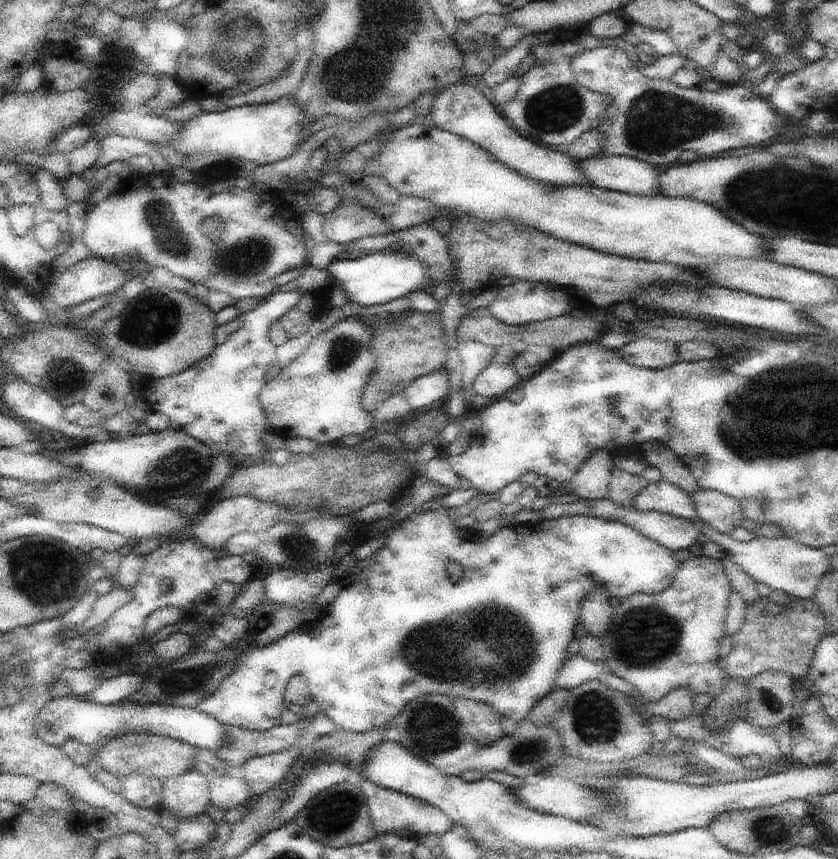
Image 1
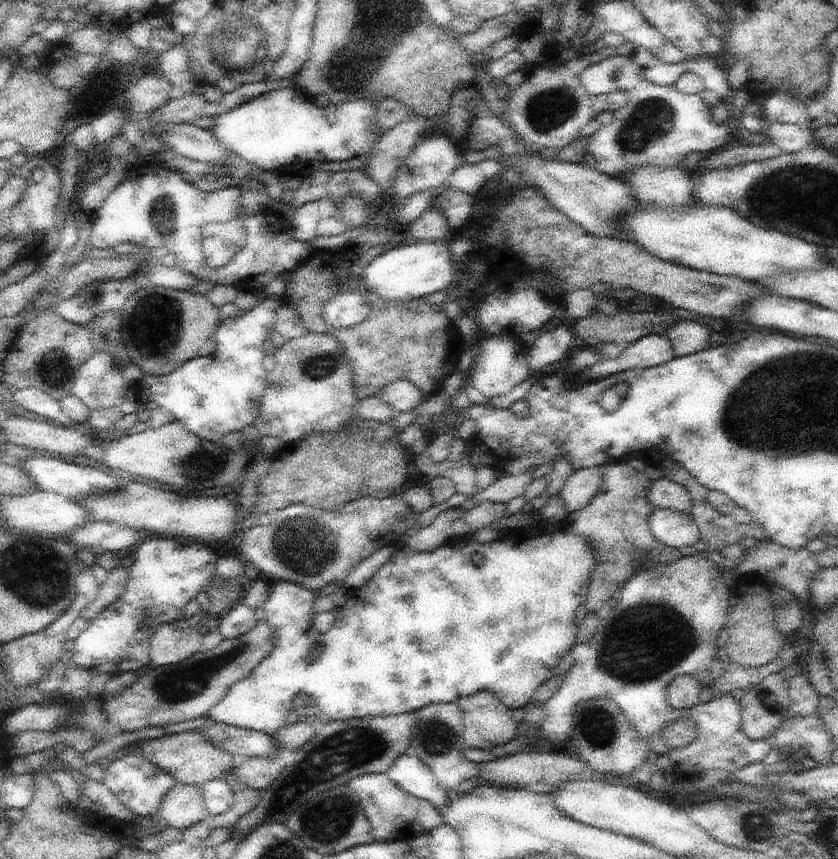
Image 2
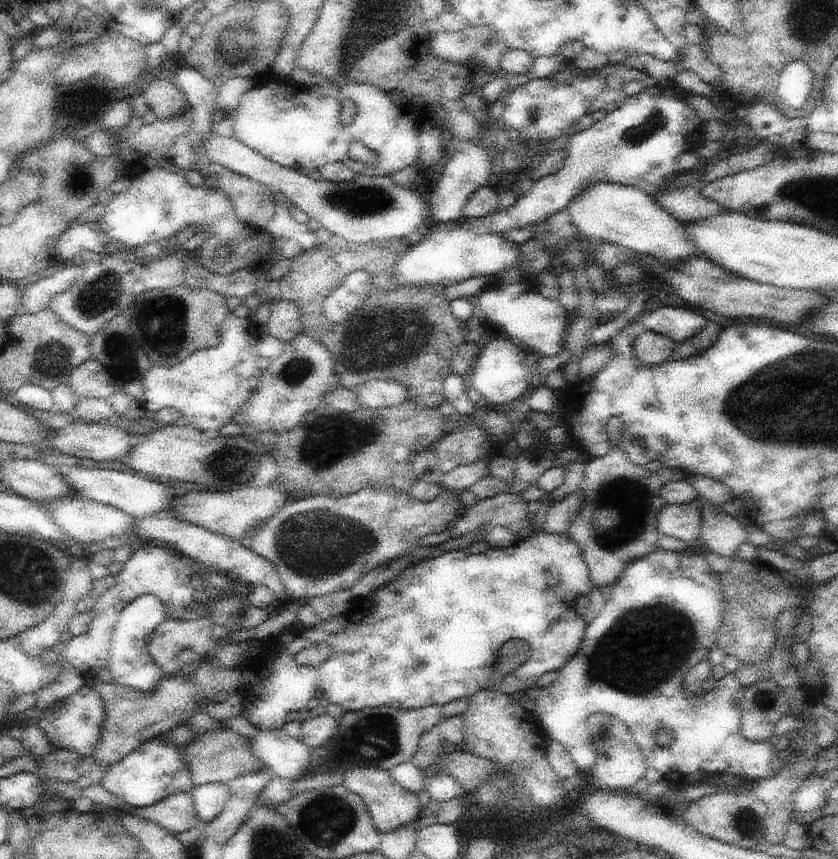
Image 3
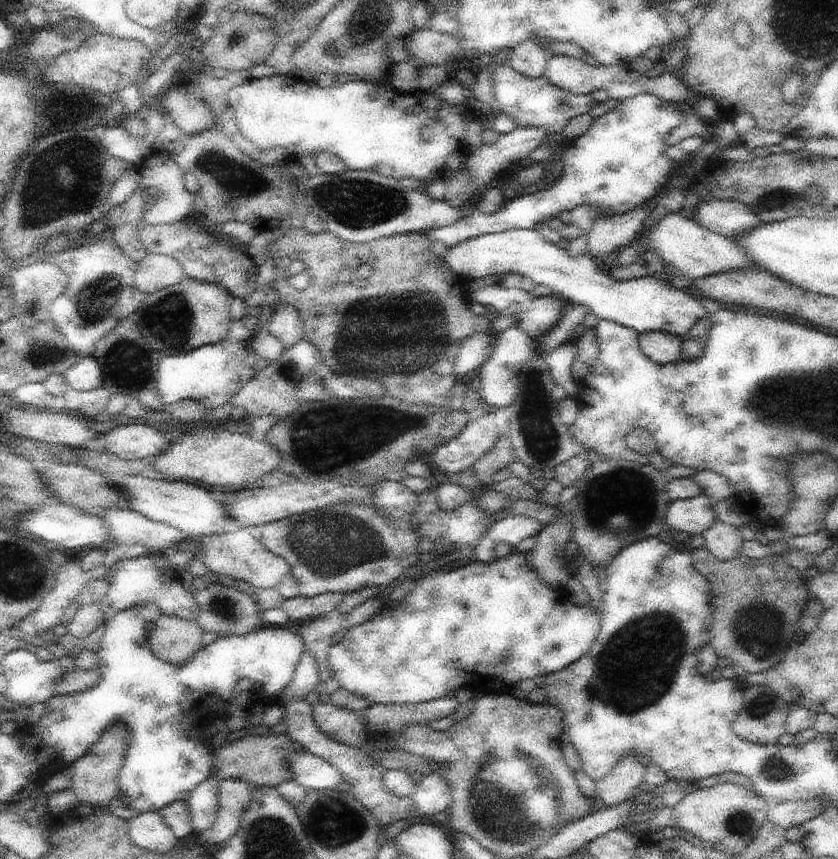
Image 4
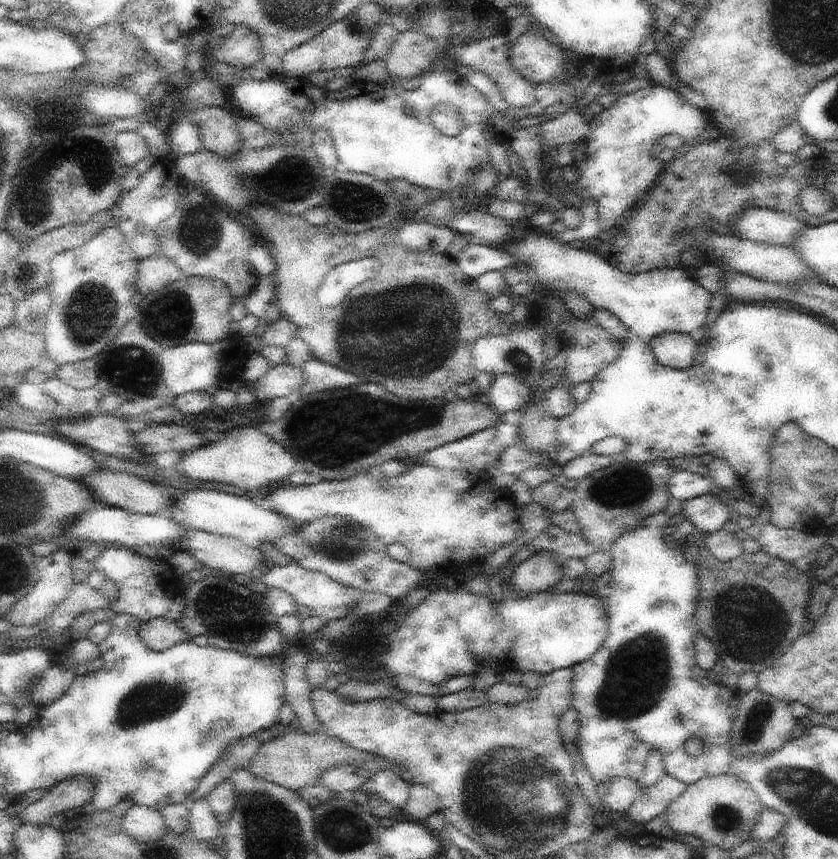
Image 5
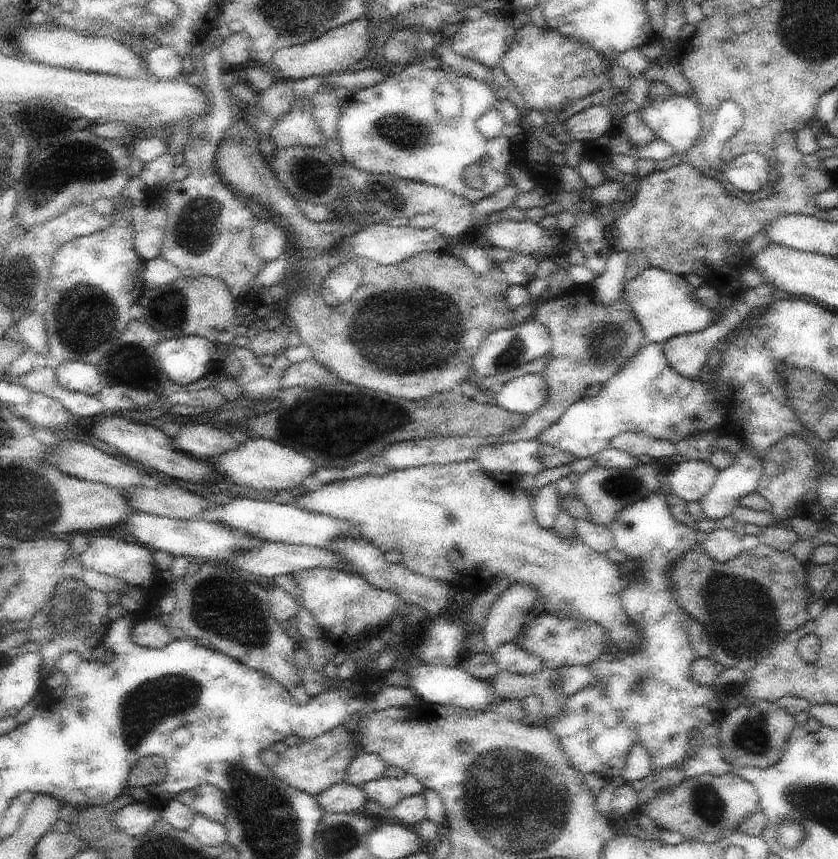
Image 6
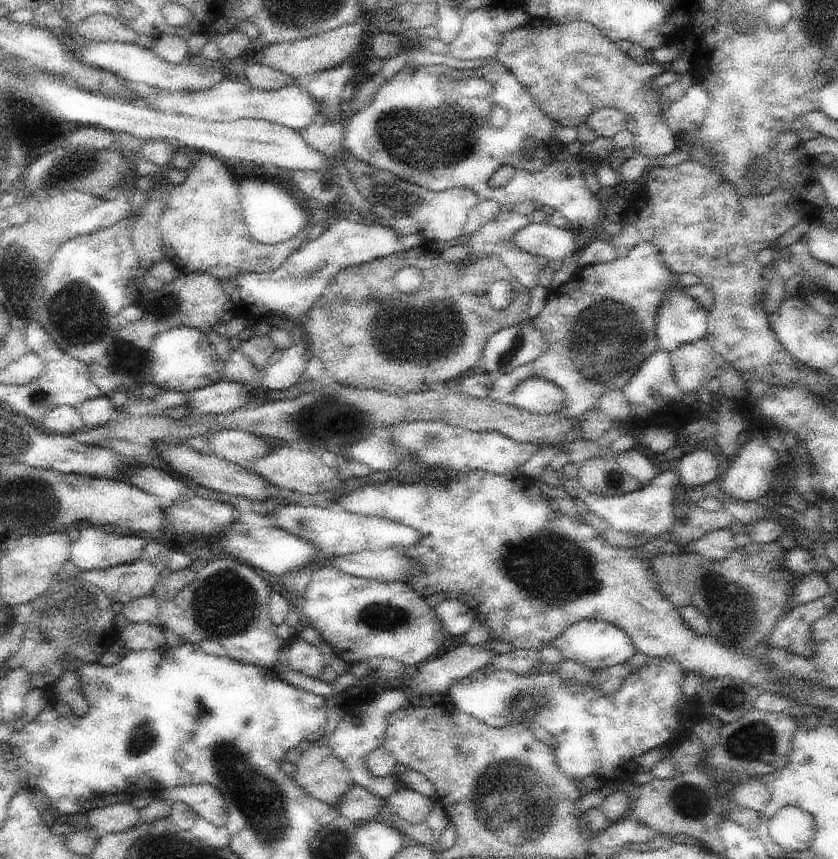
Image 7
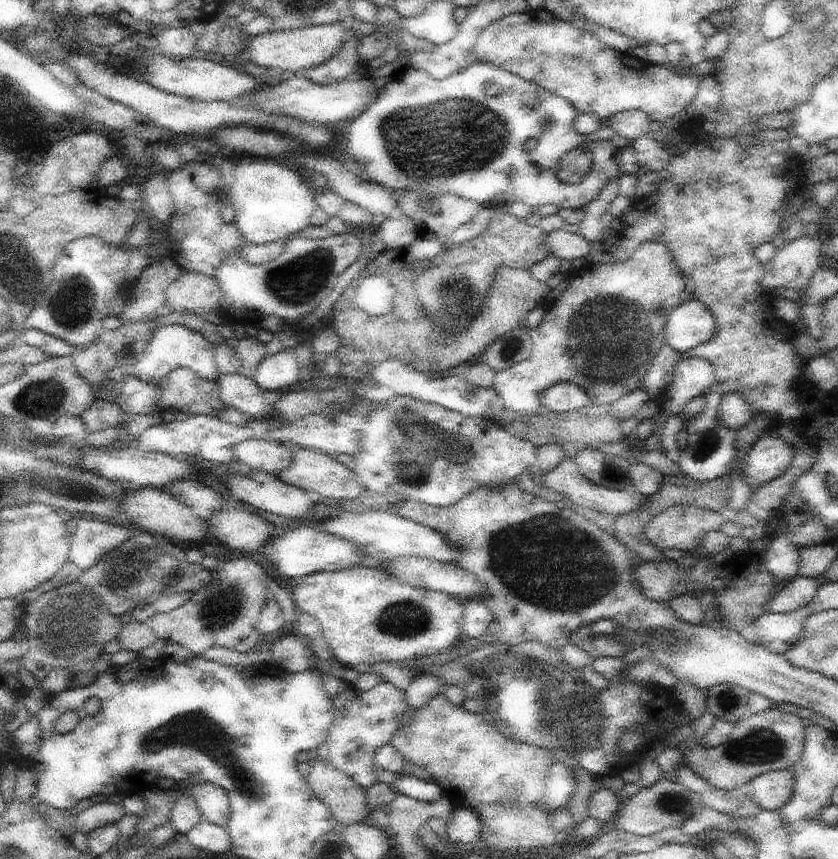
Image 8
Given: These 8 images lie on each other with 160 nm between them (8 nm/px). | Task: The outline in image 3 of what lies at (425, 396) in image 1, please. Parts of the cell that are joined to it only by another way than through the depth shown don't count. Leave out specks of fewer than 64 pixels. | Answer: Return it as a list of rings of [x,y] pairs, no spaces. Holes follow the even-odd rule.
[[[368,380],[350,390],[362,402],[362,406],[368,409],[402,406],[411,400],[408,388],[394,381]]]

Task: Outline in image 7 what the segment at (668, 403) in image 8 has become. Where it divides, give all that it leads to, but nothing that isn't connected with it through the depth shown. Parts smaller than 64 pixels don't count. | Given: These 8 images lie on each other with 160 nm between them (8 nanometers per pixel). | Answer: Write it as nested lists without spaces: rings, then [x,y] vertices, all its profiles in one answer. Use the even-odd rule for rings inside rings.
[[[706,337],[675,348],[669,353],[669,358],[683,393],[697,393],[700,388],[706,388],[708,382],[720,376],[727,366]]]

